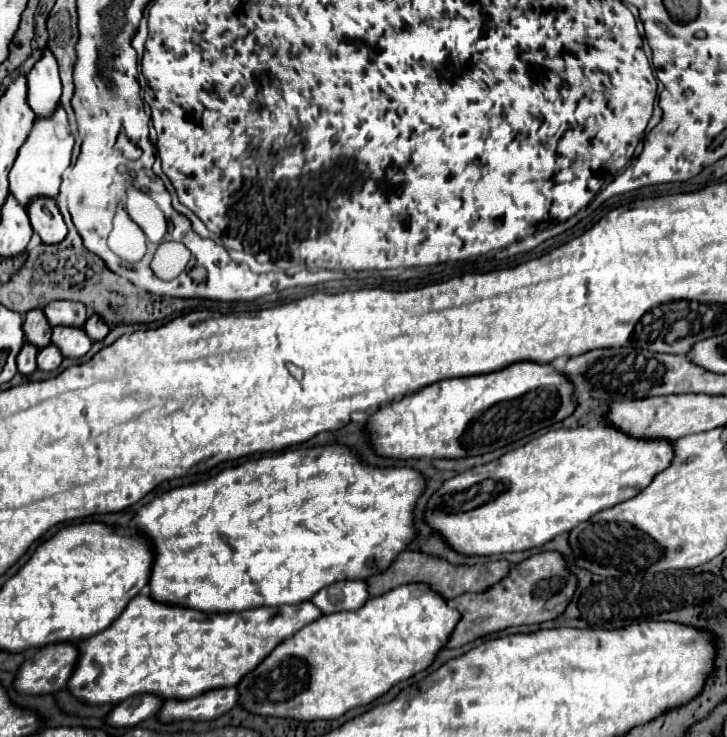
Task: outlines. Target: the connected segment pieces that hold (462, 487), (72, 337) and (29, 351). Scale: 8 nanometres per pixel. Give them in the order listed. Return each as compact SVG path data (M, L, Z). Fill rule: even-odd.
M600 422L594 428L578 426L550 430L544 436L530 440L526 446L506 452L494 462L470 468L444 482L428 502L426 522L438 530L454 550L470 556L538 548L558 534L572 532L578 524L590 520L600 510L634 498L654 480L656 474L670 466L672 450L674 444L668 438L634 438L620 432L610 422Z
M56 326L52 334L52 342L60 348L64 358L82 358L92 346L88 334L72 326Z
M24 344L24 348L18 354L18 372L22 376L30 376L32 372L36 372L36 354L38 348L32 344Z

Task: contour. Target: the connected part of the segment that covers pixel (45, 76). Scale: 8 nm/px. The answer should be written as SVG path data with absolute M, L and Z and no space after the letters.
M50 50L44 52L42 60L36 62L32 72L26 76L28 80L28 106L34 112L34 118L50 118L58 106L58 98L62 92L58 64Z

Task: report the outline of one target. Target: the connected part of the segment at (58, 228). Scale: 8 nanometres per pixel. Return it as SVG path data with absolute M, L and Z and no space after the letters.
M36 198L30 202L26 212L30 216L34 232L42 238L44 244L58 244L66 238L68 228L64 224L64 218L62 218L60 210L56 208L54 200Z

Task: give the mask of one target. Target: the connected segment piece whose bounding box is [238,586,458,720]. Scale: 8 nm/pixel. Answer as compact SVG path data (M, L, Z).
M398 586L398 590L390 590L390 594L382 594L382 598L370 598L358 610L334 612L330 616L324 614L292 638L286 638L258 670L252 670L242 678L238 684L240 704L248 712L262 716L296 720L338 718L346 710L370 704L398 682L426 670L444 648L446 638L450 638L454 622L458 622L458 610L450 608L444 598L438 598L430 586Z

